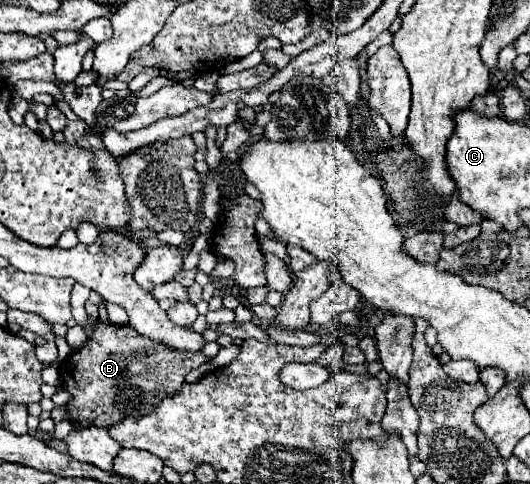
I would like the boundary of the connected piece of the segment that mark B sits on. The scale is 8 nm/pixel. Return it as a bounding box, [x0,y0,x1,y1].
[52,317,208,427]

